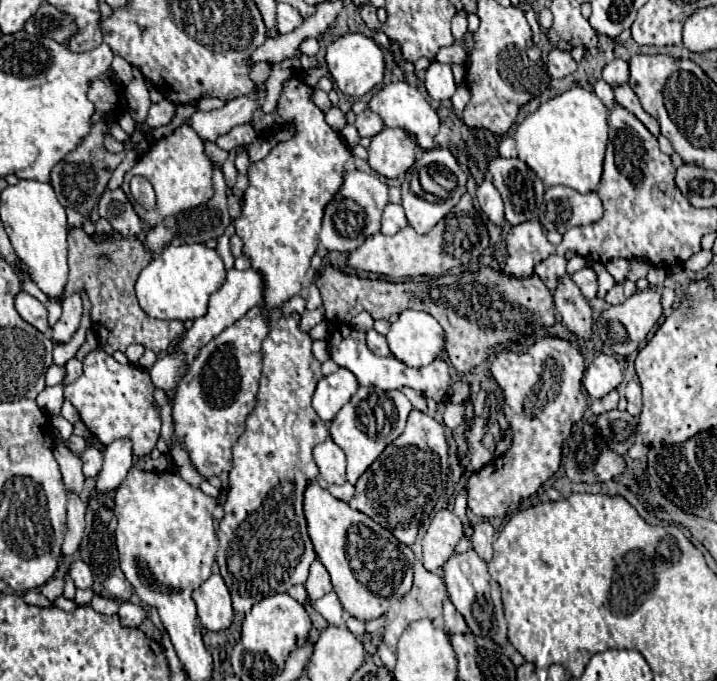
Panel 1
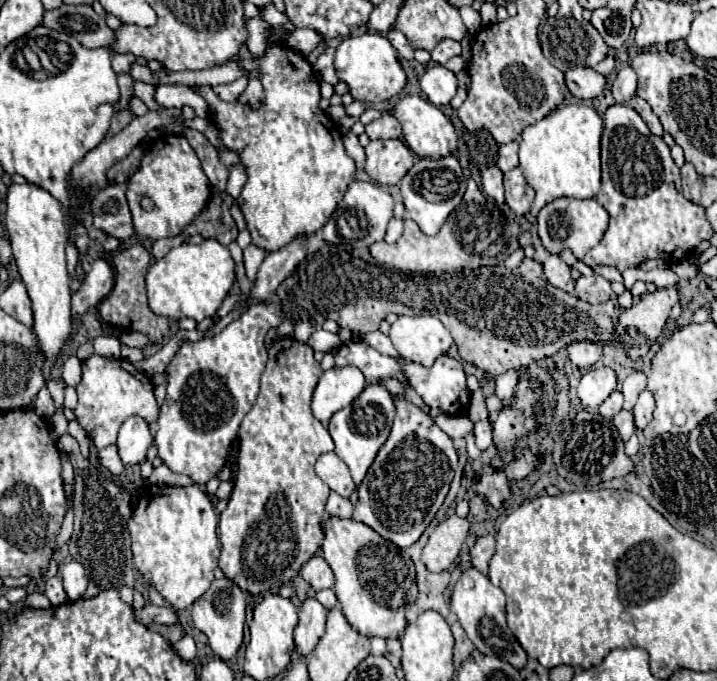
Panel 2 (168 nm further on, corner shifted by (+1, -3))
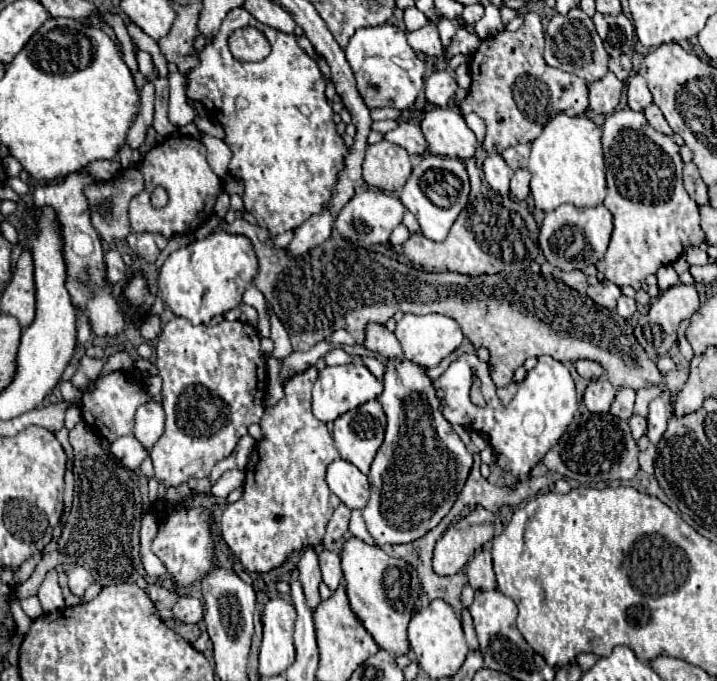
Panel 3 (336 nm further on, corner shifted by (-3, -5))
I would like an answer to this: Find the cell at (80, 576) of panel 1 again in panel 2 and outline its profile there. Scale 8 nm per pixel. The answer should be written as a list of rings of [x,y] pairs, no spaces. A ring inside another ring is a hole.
[[[68,561],[68,563],[62,565],[60,573],[64,577],[64,591],[68,593],[70,601],[82,599],[82,595],[86,591],[86,585],[88,585],[88,577],[86,577],[84,567],[76,561]]]

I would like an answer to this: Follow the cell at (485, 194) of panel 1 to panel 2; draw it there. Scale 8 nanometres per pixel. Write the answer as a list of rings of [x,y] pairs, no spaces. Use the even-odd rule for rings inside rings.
[[[494,165],[482,173],[482,191],[494,199],[498,205],[504,205],[504,189],[502,189],[502,171]]]

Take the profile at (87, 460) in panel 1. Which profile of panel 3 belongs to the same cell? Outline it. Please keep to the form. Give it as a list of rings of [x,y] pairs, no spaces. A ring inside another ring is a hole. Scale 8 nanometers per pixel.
[[[124,435],[118,437],[112,447],[110,453],[122,461],[122,465],[126,465],[128,469],[138,469],[140,463],[148,457],[148,449],[144,449],[144,445],[140,445],[140,441],[136,441],[134,435]]]

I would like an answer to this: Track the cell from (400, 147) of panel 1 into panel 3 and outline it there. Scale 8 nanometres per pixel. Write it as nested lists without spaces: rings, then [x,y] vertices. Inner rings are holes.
[[[380,141],[376,145],[368,145],[362,167],[364,181],[370,187],[396,191],[408,181],[412,171],[412,159],[402,147],[390,141]]]

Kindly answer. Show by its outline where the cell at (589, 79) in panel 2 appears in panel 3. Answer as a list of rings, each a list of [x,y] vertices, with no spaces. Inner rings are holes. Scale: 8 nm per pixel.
[[[608,73],[604,79],[596,83],[588,83],[588,89],[590,89],[590,109],[594,113],[610,115],[620,103],[624,83],[616,79],[614,73]]]

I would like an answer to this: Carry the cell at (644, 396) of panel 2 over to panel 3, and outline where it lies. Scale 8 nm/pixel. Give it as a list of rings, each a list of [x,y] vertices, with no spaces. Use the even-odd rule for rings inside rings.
[[[656,397],[650,403],[650,411],[648,411],[648,439],[656,445],[664,431],[666,431],[666,421],[668,421],[668,413],[670,413],[670,401],[668,397]]]

